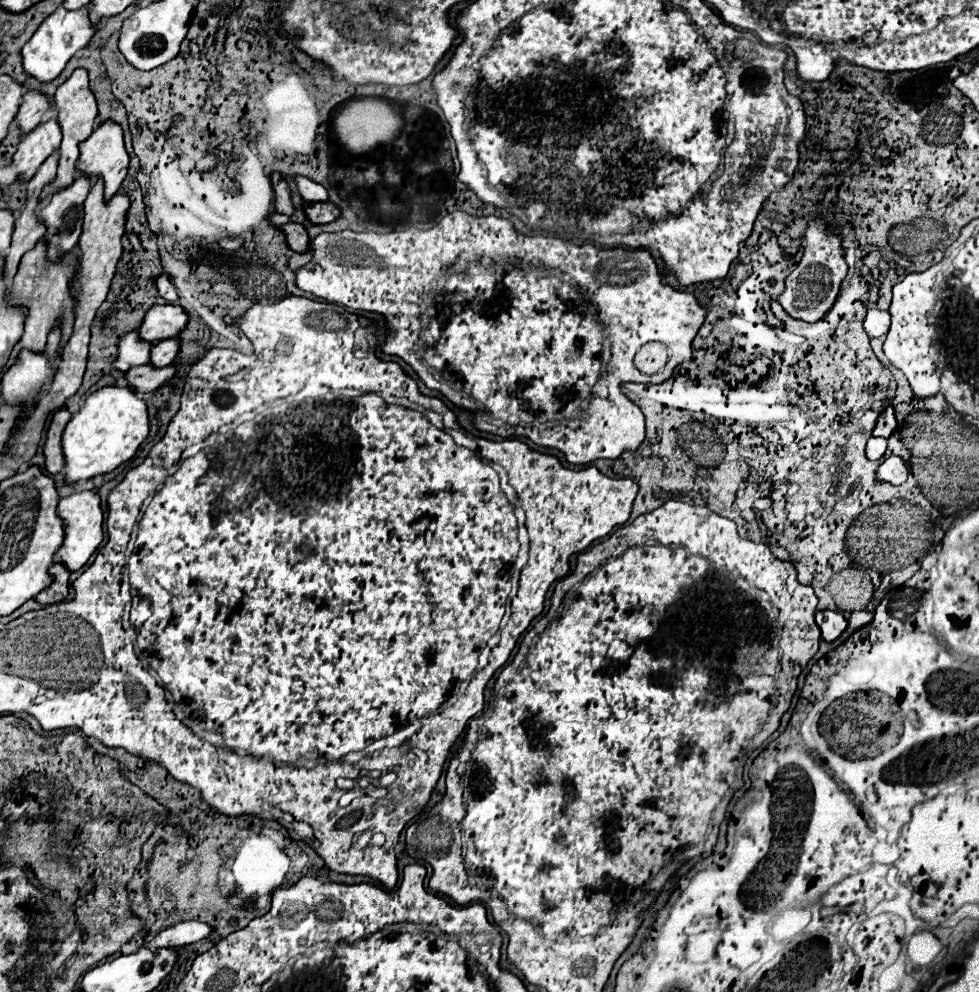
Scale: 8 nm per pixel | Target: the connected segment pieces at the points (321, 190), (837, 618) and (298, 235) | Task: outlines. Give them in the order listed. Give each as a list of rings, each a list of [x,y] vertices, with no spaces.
[[[296,176],[296,184],[298,184],[300,196],[306,202],[326,202],[328,200],[328,190],[322,184],[312,182],[312,180],[304,178],[304,176]]]
[[[824,610],[824,612],[816,612],[816,624],[822,632],[824,642],[834,642],[844,630],[846,630],[846,618],[838,612],[832,610]]]
[[[288,222],[282,226],[282,230],[286,232],[286,242],[294,252],[310,252],[310,240],[308,240],[308,232],[302,224],[296,222]]]

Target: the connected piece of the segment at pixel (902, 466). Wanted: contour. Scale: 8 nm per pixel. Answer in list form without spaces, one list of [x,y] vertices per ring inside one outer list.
[[[888,456],[880,468],[878,468],[878,480],[884,480],[884,482],[890,482],[890,484],[904,484],[910,470],[908,470],[908,464],[900,458],[900,456]]]

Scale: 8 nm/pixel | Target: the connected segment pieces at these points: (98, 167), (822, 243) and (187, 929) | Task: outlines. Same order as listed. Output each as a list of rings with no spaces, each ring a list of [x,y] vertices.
[[[104,120],[84,142],[80,142],[78,170],[86,172],[90,178],[104,178],[106,200],[118,192],[128,162],[130,156],[124,148],[124,130],[114,120]]]
[[[814,218],[808,222],[804,234],[804,254],[794,272],[786,278],[786,290],[778,296],[782,308],[798,320],[818,322],[836,302],[840,284],[848,274],[848,264],[844,260],[842,236],[834,234],[824,218]]]
[[[180,922],[176,926],[170,926],[168,930],[160,932],[154,940],[144,942],[146,948],[162,948],[162,946],[186,946],[192,942],[200,942],[208,938],[214,932],[214,928],[206,922]]]

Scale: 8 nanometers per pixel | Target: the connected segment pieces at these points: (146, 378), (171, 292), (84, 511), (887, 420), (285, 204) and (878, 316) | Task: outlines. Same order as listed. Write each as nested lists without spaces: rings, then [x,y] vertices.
[[[144,364],[144,366],[136,366],[130,368],[126,372],[130,386],[136,392],[154,392],[158,390],[162,384],[166,384],[168,380],[172,380],[172,376],[176,374],[176,366],[164,366],[164,368],[156,368],[152,364]]]
[[[160,274],[158,280],[156,280],[156,288],[160,292],[160,296],[164,300],[168,300],[170,304],[174,304],[178,300],[178,294],[176,294],[176,288],[174,288],[174,282],[170,280],[168,274]]]
[[[84,490],[84,492],[74,492],[68,498],[62,498],[58,504],[58,512],[60,518],[64,518],[64,522],[68,524],[66,528],[66,540],[60,546],[58,552],[58,560],[66,564],[68,570],[80,570],[88,558],[94,554],[94,550],[100,546],[104,532],[102,532],[102,522],[104,522],[104,512],[100,506],[100,494],[96,490]]]
[[[888,406],[878,422],[876,422],[876,428],[874,428],[874,436],[882,436],[882,438],[890,438],[890,434],[898,428],[898,422],[896,422],[896,414],[894,414],[894,408]]]
[[[274,172],[274,174],[270,176],[270,180],[272,180],[274,192],[276,192],[276,212],[292,216],[296,208],[294,208],[294,202],[292,202],[292,192],[290,192],[290,186],[288,186],[286,178],[284,178],[280,172]]]
[[[872,308],[866,318],[864,318],[864,330],[868,332],[870,338],[876,338],[876,336],[882,336],[888,332],[890,328],[890,312],[888,310],[878,310],[878,308]]]

